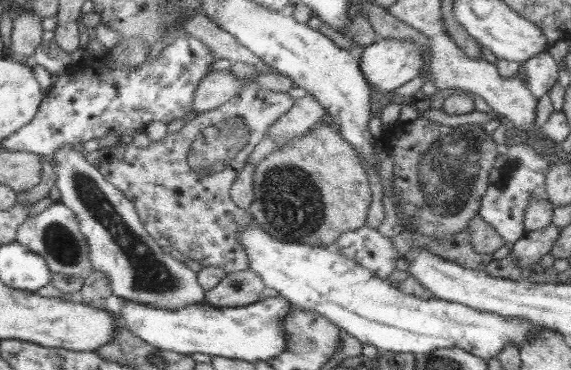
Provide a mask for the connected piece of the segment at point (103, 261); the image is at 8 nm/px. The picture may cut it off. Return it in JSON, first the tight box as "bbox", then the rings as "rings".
{"bbox":[53,145,205,309],"rings":[[[64,145],[54,150],[53,163],[60,202],[79,219],[80,231],[89,247],[92,270],[106,274],[114,295],[166,309],[203,302],[205,289],[198,283],[197,273],[162,251],[144,229],[134,204],[114,184],[104,179],[82,155],[79,147]]]}

